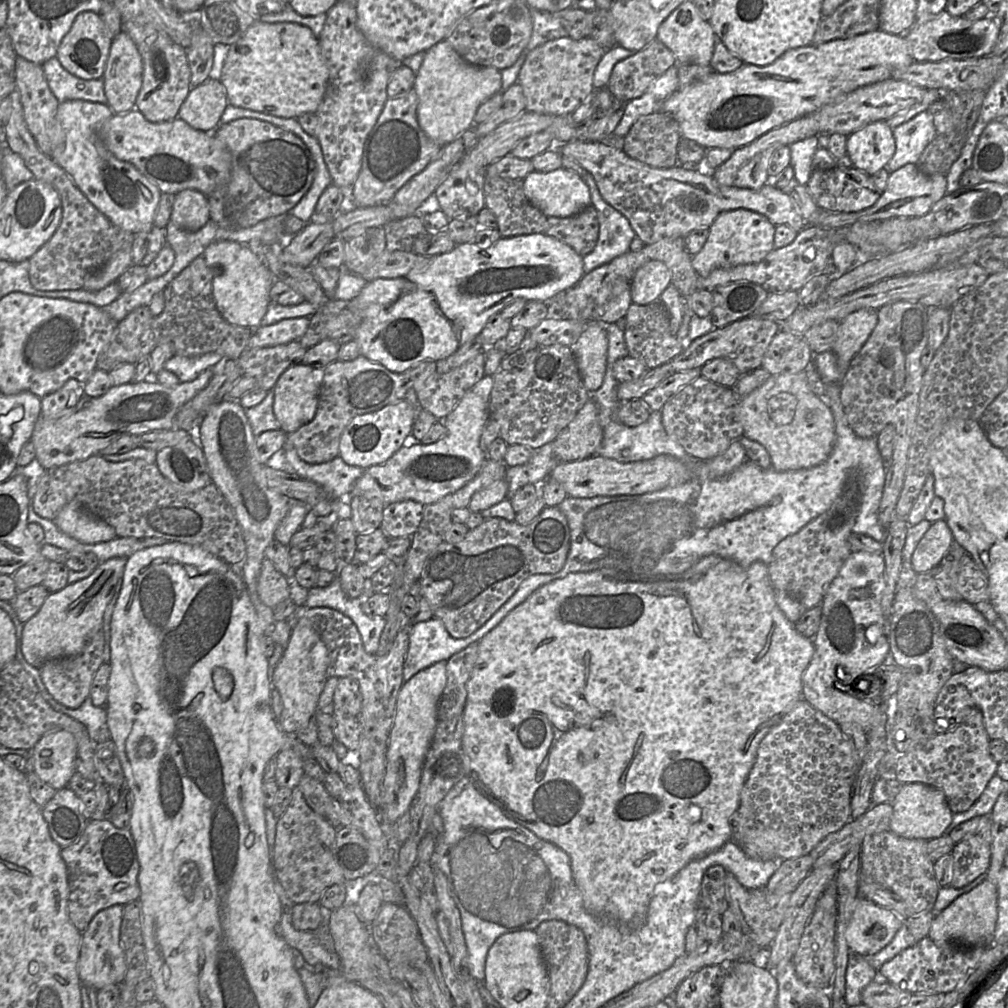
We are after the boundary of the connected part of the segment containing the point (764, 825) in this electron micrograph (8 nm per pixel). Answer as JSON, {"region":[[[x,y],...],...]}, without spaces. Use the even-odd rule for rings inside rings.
{"region":[[[800,699],[761,739],[753,764],[740,793],[740,803],[732,818],[733,841],[743,848],[749,848],[762,859],[788,860],[808,855],[827,835],[840,830],[851,820],[851,800],[854,781],[858,771],[858,755],[841,731],[839,724],[814,708],[805,699]]]}

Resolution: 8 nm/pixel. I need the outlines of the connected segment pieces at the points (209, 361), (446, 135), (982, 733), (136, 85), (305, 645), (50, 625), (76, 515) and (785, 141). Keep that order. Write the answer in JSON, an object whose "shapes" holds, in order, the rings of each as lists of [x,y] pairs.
{"shapes":[[[[210,352],[195,357],[185,357],[175,354],[166,361],[164,368],[177,375],[180,382],[190,382],[222,359],[223,356],[216,352]]],[[[446,39],[439,41],[426,51],[420,69],[416,73],[413,88],[418,96],[418,124],[430,139],[443,147],[474,125],[474,116],[478,107],[495,93],[503,91],[501,87],[500,70],[494,67],[472,65],[464,60]]],[[[974,708],[967,721],[956,729],[937,734],[924,745],[900,754],[895,773],[902,784],[923,783],[941,789],[953,813],[969,810],[979,799],[992,777],[998,762],[989,751],[989,737],[981,710]]],[[[122,30],[111,42],[102,76],[108,106],[115,114],[135,108],[142,84],[143,63],[130,36]]],[[[294,624],[282,658],[271,675],[272,686],[280,693],[282,714],[279,726],[289,734],[296,734],[315,718],[318,700],[327,681],[328,651],[311,624]]],[[[124,557],[109,559],[89,577],[49,593],[39,612],[23,624],[21,650],[25,660],[40,668],[48,660],[81,653],[102,630],[105,609],[113,596],[119,594],[126,563]]],[[[78,501],[65,505],[52,521],[60,531],[85,544],[107,542],[118,537],[111,525],[90,514]]],[[[813,114],[796,118],[780,127],[774,128],[761,135],[751,143],[737,148],[731,156],[711,171],[714,179],[723,186],[732,186],[757,190],[768,182],[768,164],[773,153],[781,146],[790,146],[792,143],[807,137],[819,135],[819,124]]]]}

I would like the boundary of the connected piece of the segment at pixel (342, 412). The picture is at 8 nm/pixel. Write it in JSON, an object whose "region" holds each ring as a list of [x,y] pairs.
{"region":[[[362,354],[357,357],[356,359],[352,361],[342,361],[342,360],[336,360],[330,364],[328,364],[326,367],[324,367],[324,373],[323,373],[323,381],[322,385],[320,388],[319,392],[319,401],[318,401],[318,406],[317,406],[317,411],[314,416],[314,418],[307,424],[302,425],[300,428],[298,428],[296,431],[291,432],[291,433],[286,433],[286,442],[291,444],[297,451],[299,457],[304,460],[307,463],[311,464],[318,464],[318,463],[324,463],[327,461],[330,461],[334,459],[335,457],[339,456],[339,446],[340,446],[340,438],[341,435],[345,429],[345,427],[348,425],[348,423],[355,417],[361,414],[369,413],[369,412],[374,412],[377,411],[381,408],[383,408],[386,405],[393,404],[400,402],[406,397],[407,392],[414,388],[414,383],[419,378],[420,380],[425,380],[427,379],[432,373],[435,373],[436,371],[436,362],[435,361],[424,361],[418,364],[417,366],[410,368],[404,372],[393,372],[387,369],[385,366],[382,364],[371,361],[367,357],[363,356]]]}

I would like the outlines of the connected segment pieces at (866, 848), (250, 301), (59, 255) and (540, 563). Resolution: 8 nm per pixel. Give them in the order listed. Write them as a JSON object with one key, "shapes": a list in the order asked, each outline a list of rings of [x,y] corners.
{"shapes":[[[[891,831],[866,836],[860,845],[860,876],[869,877],[897,895],[906,903],[908,916],[933,910],[939,891],[934,873],[934,862],[927,855],[927,841],[904,838]]],[[[228,240],[208,245],[203,257],[212,273],[214,299],[223,318],[233,325],[251,329],[261,326],[261,321],[271,302],[270,290],[275,282],[263,258],[248,246]]],[[[13,90],[8,97],[10,99],[10,114],[5,126],[5,145],[21,157],[35,179],[50,185],[57,191],[62,205],[62,218],[59,227],[53,236],[29,259],[30,282],[34,288],[43,291],[79,290],[83,287],[87,277],[100,269],[116,252],[132,248],[135,234],[113,224],[85,197],[65,171],[49,156],[42,153],[25,124],[18,90]]],[[[546,506],[527,525],[500,517],[487,518],[476,528],[469,529],[460,542],[451,544],[444,541],[428,556],[419,579],[421,596],[428,600],[434,617],[442,620],[452,637],[466,638],[485,624],[526,578],[534,574],[553,574],[560,571],[569,548],[567,518],[557,506]]]]}

